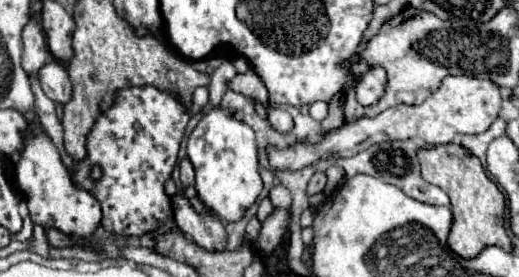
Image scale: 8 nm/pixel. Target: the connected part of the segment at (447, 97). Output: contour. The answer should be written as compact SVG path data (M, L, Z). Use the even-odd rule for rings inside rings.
M446 76L442 86L430 94L430 98L420 106L392 106L380 112L374 118L358 118L354 122L344 122L340 128L326 132L318 142L294 142L288 148L272 148L268 146L268 162L272 170L288 170L296 172L306 166L312 166L320 160L328 158L350 158L378 142L390 140L406 140L406 138L422 138L432 146L456 142L458 136L464 134L480 134L490 128L490 124L500 114L502 96L500 88L490 80L468 78L468 76Z

